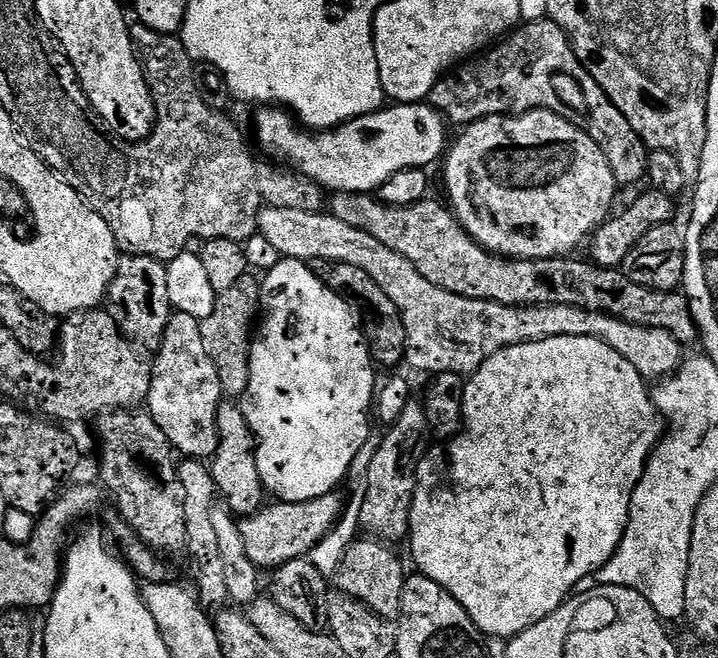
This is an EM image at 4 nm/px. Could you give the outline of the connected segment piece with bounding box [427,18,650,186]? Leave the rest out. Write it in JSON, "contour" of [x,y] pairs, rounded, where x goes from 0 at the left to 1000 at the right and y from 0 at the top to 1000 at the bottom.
{"contour":[[[747,27],[726,35],[717,47],[673,82],[614,116],[596,144],[595,157],[625,190],[639,191],[659,188],[680,176],[724,176],[728,170],[740,170],[742,164],[759,164],[762,170],[783,175],[786,152],[799,152],[805,146],[805,155],[813,155],[808,122],[822,146],[822,187],[816,199],[844,234],[859,281],[896,275],[903,258],[903,220],[852,160],[838,131],[827,125],[797,74],[791,53],[767,27]]]}

